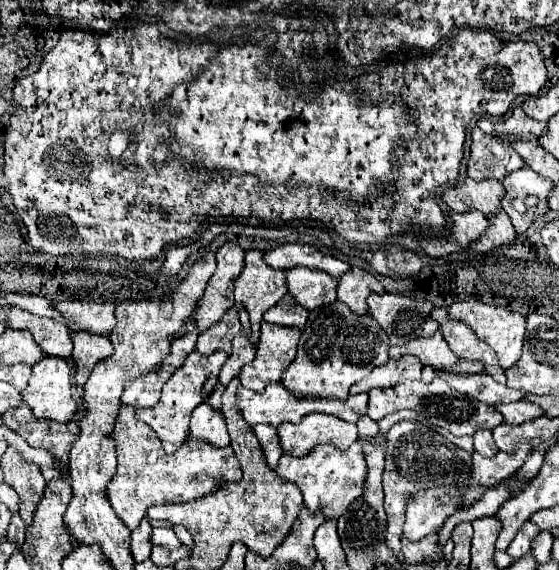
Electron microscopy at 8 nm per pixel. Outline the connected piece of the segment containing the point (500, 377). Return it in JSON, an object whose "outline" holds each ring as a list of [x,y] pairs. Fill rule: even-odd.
{"outline":[[[434,308],[432,316],[440,324],[444,340],[448,342],[450,348],[454,348],[454,352],[460,358],[482,360],[486,364],[486,372],[490,376],[494,376],[494,380],[498,380],[500,384],[506,384],[506,374],[498,364],[498,356],[494,356],[494,350],[486,342],[482,342],[482,340],[478,340],[478,336],[474,336],[470,326],[462,324],[460,320],[450,320],[446,308]]]}

